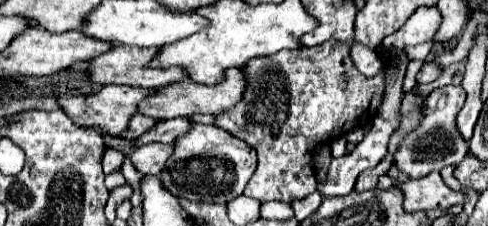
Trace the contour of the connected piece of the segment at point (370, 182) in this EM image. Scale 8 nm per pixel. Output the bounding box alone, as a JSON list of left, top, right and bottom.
[354,153,393,193]

